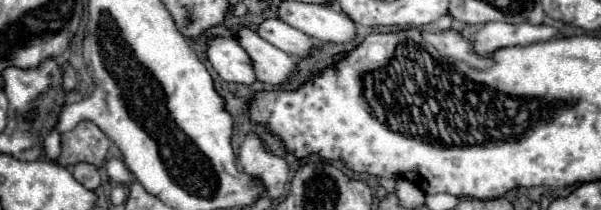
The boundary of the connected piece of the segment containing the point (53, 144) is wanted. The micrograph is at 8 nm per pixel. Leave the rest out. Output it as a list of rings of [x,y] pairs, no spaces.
[[[55,129],[45,137],[45,155],[51,161],[57,161],[57,155],[61,155],[61,137]]]

